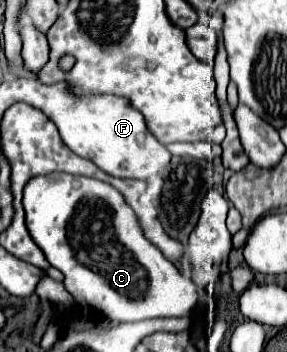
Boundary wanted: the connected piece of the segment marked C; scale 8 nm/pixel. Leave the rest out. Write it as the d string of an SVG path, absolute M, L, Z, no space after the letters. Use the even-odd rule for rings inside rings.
M68 173L40 175L24 187L26 227L34 243L42 249L52 267L64 273L68 293L86 309L100 313L114 321L142 321L150 317L186 317L198 303L198 285L184 277L162 253L150 243L122 193L112 185Z

